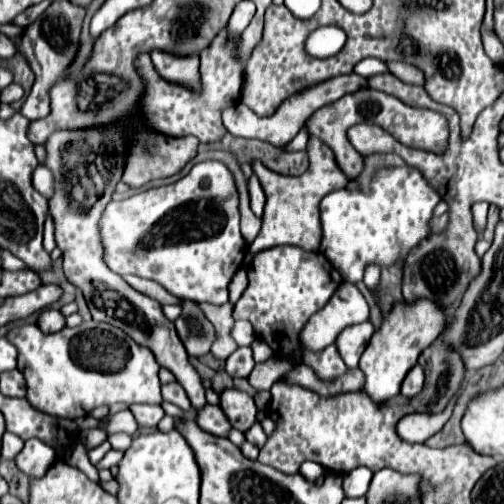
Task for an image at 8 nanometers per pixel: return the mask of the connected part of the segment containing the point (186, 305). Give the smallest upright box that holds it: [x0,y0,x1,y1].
[176,301,214,357]

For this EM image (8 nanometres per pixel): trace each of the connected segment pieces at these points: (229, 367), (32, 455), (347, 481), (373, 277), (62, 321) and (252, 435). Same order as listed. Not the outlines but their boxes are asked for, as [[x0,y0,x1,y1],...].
[[226,347,254,377],[16,439,56,477],[344,467,372,497],[364,265,380,291],[38,309,66,333],[246,423,268,449]]

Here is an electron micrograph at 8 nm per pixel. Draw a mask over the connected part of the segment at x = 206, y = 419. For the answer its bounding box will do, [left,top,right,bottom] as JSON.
[196,405,232,437]

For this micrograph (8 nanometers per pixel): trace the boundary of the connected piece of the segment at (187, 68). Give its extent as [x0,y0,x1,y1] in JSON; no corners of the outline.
[152,51,200,91]

